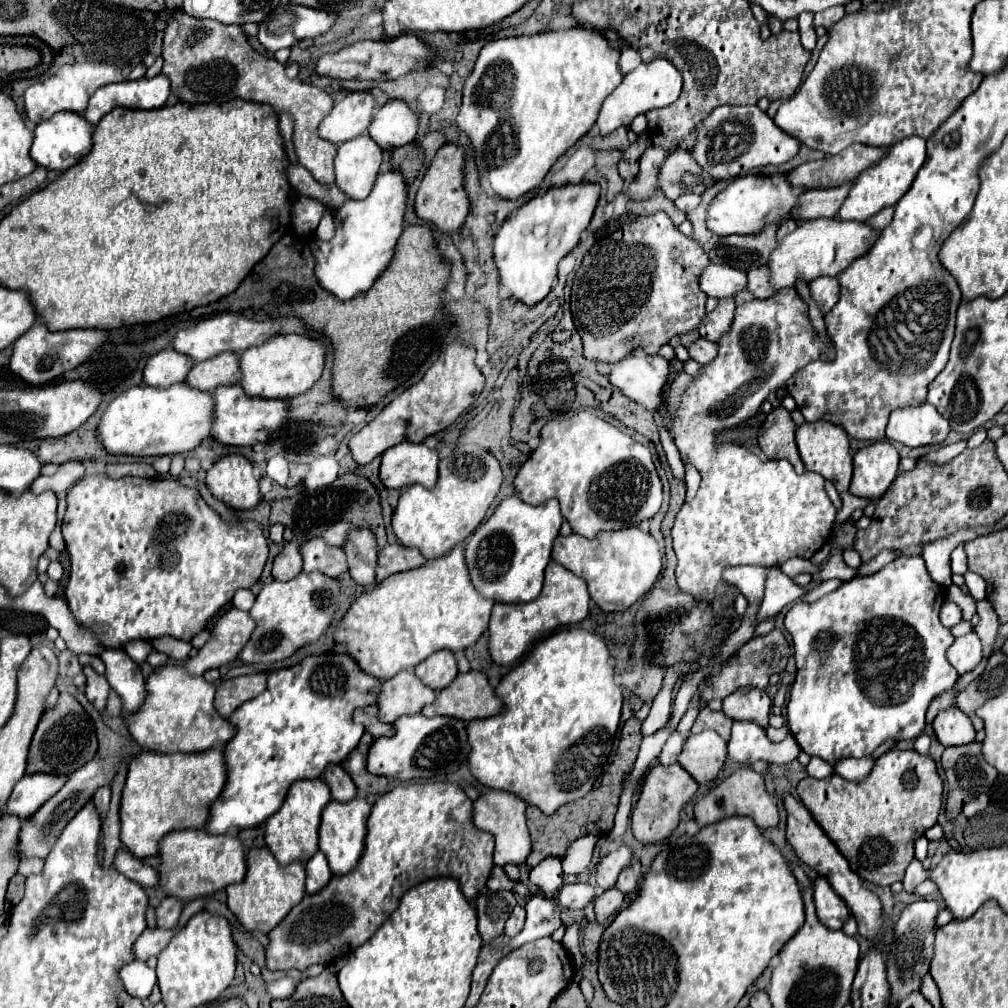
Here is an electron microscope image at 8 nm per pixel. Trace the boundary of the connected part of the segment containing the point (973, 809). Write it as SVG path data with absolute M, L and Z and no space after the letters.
M981 794L981 796L977 796L975 800L971 800L971 802L967 802L967 804L963 806L963 814L965 814L967 818L971 818L971 816L983 812L983 810L987 808L987 804L989 804L989 798L987 798L985 794Z

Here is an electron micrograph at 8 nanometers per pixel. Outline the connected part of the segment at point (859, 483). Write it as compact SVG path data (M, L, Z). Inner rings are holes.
M875 442L853 456L853 466L849 492L861 498L881 498L897 476L899 452L889 442Z

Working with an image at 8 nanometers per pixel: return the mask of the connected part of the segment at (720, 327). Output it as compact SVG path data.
M733 296L721 298L717 308L701 320L701 326L699 326L701 338L711 340L711 342L719 340L729 330L731 320L733 320L733 312L735 312L735 298Z

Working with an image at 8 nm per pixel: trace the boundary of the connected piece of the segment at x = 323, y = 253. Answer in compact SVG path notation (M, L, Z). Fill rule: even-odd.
M399 172L379 174L365 200L347 200L335 208L335 236L331 240L311 238L309 248L315 258L315 276L329 294L345 302L367 292L379 274L389 266L393 248L403 232L403 212L407 186Z

